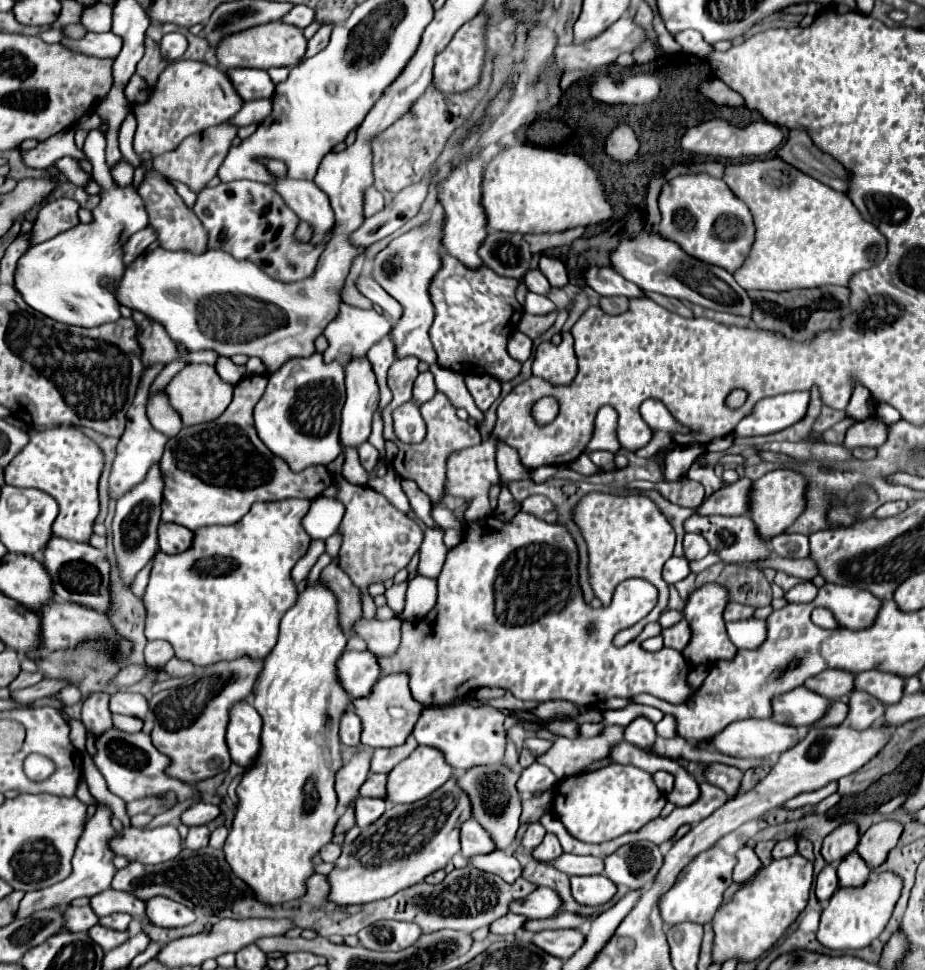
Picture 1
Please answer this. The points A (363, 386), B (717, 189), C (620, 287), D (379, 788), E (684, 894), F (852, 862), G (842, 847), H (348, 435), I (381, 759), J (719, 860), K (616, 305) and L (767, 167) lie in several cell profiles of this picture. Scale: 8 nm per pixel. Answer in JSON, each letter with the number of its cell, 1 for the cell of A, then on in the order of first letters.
{"A":1,"B":2,"C":3,"D":4,"E":5,"F":6,"G":7,"H":1,"I":8,"J":5,"K":9,"L":10}

